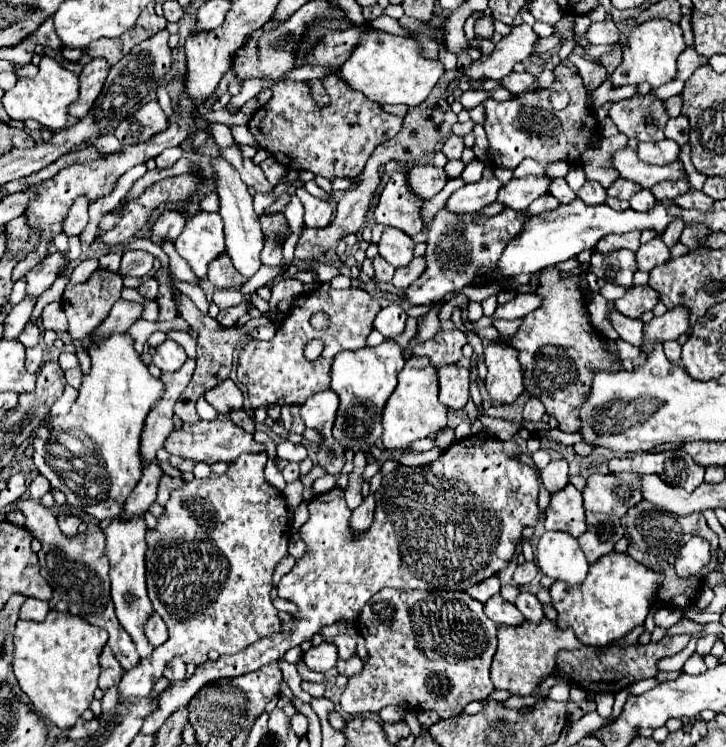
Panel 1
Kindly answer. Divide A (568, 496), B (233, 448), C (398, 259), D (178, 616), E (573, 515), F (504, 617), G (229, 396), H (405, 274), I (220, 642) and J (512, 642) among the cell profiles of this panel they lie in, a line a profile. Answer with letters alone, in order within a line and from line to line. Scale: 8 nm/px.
A E
B
C
D I
F
G
H
J

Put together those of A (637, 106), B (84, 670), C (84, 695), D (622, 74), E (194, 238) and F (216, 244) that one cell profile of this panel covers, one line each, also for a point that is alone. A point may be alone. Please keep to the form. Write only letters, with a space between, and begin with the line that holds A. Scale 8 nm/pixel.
A
B C
D
E F

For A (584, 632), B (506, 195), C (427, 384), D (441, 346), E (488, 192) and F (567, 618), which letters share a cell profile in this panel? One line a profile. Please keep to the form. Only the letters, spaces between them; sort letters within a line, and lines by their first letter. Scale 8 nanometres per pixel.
A F
B
C
D
E

